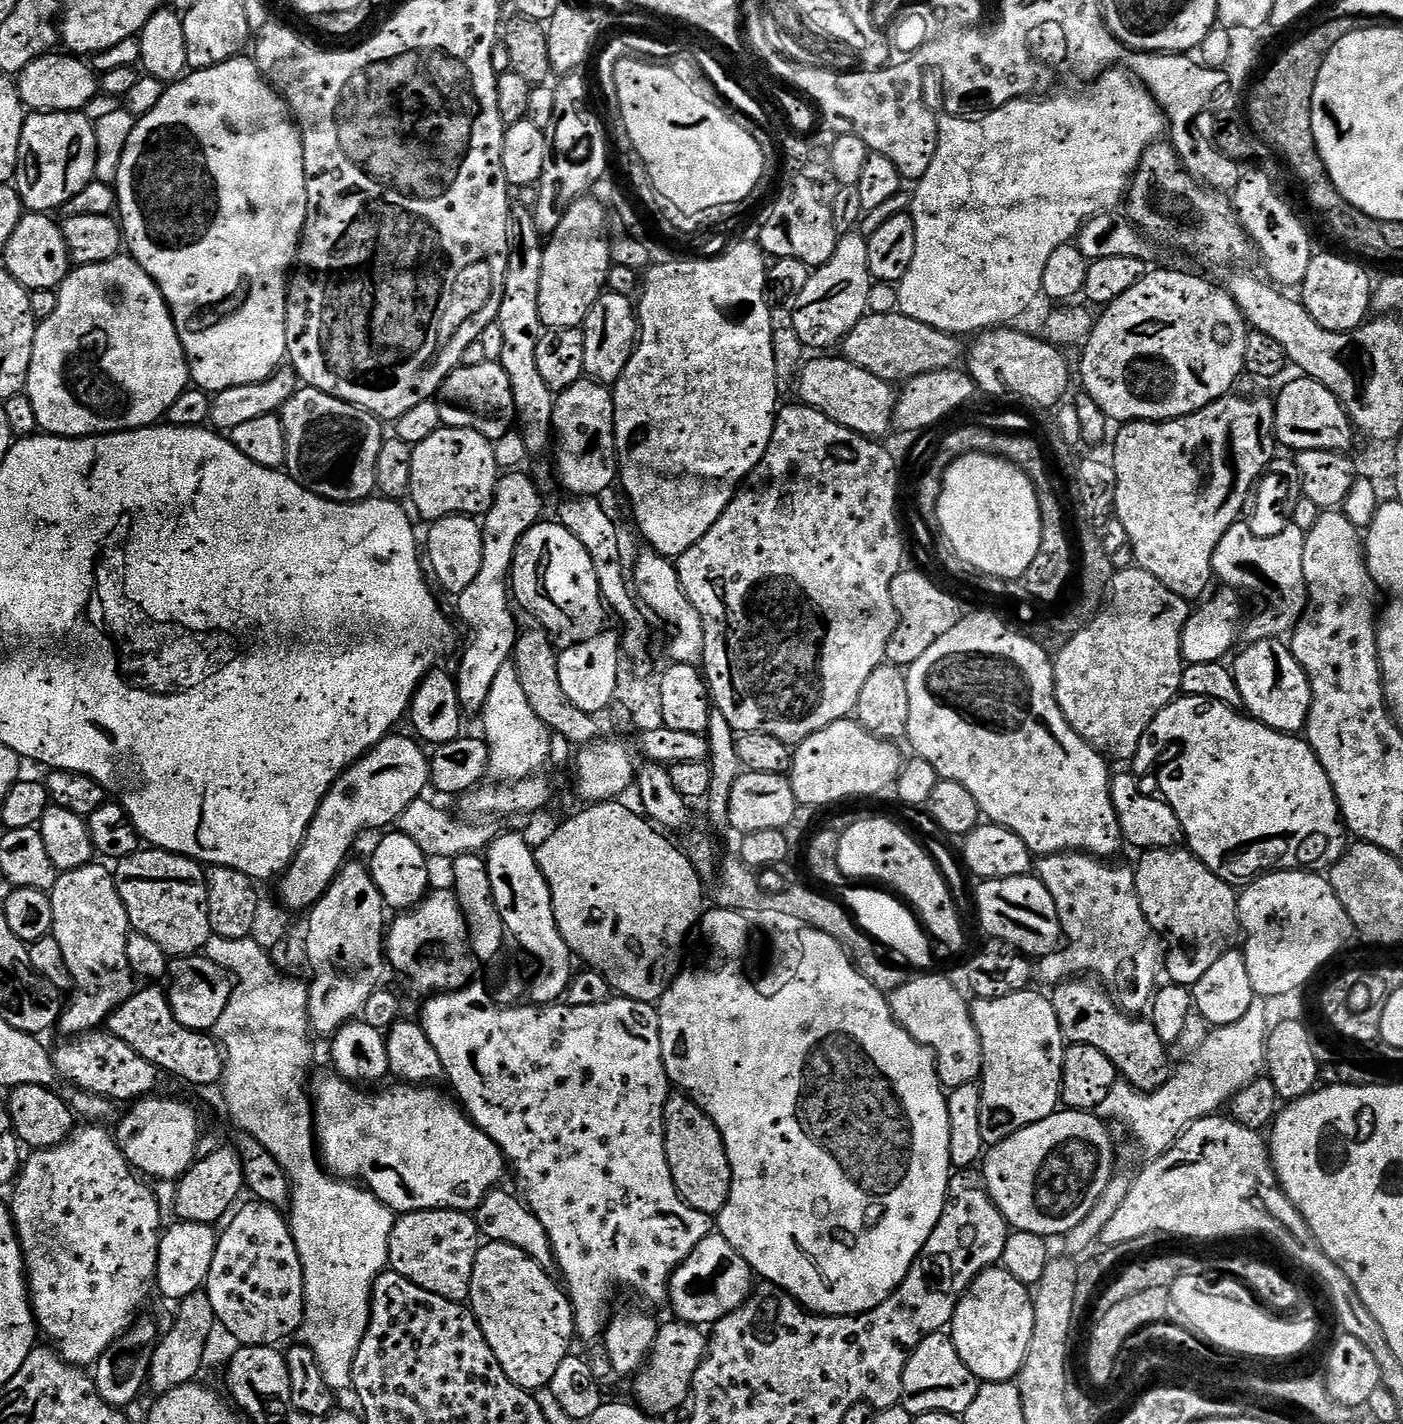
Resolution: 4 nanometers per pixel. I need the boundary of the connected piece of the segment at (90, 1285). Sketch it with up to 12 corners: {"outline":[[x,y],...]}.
{"outline":[[77,1127],[11,1189],[39,1331],[92,1366],[154,1292],[162,1213]]}

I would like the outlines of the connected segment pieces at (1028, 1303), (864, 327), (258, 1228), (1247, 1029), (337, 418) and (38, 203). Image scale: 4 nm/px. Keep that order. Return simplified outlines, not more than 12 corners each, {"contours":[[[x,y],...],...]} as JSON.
{"contours":[[[979,1272],[950,1335],[977,1381],[1019,1377],[1034,1338],[1029,1285]],[[869,311],[843,359],[903,382],[956,368],[961,337]],[[257,1200],[217,1239],[205,1292],[245,1347],[304,1320],[285,1215]],[[1262,1004],[1212,1028],[1158,1090],[1117,1079],[1099,1111],[1145,1157],[1261,1075]],[[300,386],[286,471],[339,504],[376,492],[385,425]],[[78,112],[22,126],[14,187],[52,214],[96,175],[96,129]]]}

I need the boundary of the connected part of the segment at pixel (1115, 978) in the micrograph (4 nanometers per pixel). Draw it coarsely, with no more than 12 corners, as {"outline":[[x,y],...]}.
{"outline":[[1082,852],[1035,861],[1066,943],[1047,986],[1085,974],[1120,1011],[1149,1007],[1162,944],[1135,871]]}

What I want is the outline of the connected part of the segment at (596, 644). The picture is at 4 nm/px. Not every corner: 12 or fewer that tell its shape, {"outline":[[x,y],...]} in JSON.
{"outline":[[612,632],[567,645],[558,682],[578,710],[613,707],[622,640]]}

